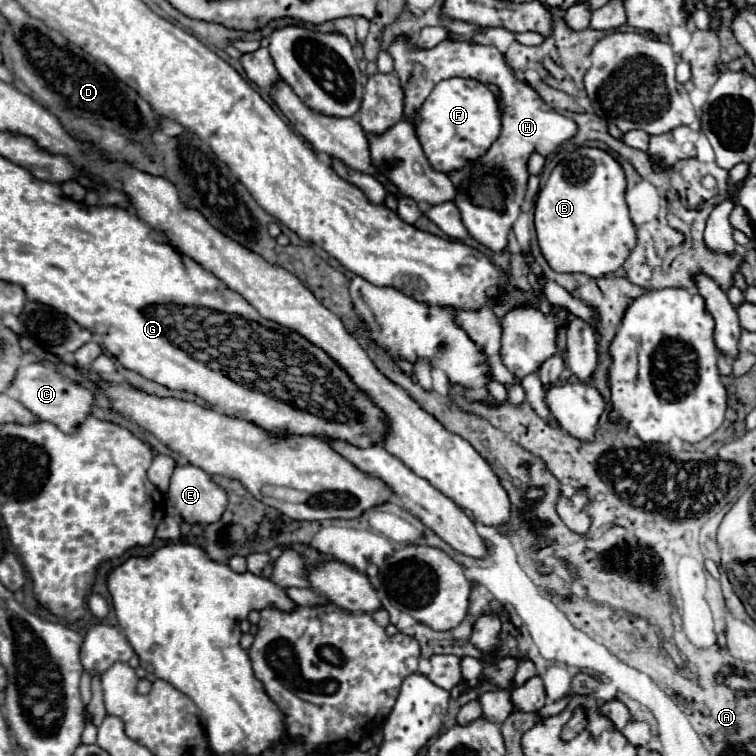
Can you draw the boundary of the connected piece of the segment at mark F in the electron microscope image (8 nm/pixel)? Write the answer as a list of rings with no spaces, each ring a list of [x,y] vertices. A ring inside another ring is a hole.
[[[449,78],[439,82],[419,110],[415,120],[423,154],[437,172],[461,170],[469,160],[479,160],[501,134],[501,110],[493,92],[471,78]]]

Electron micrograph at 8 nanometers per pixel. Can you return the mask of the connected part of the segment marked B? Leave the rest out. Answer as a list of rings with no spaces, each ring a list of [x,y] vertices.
[[[577,148],[563,158],[551,172],[547,184],[539,192],[535,206],[535,230],[541,252],[555,272],[581,272],[593,278],[613,274],[623,266],[631,248],[637,242],[637,230],[631,222],[629,208],[625,202],[625,172],[621,164],[605,150],[599,148]]]

